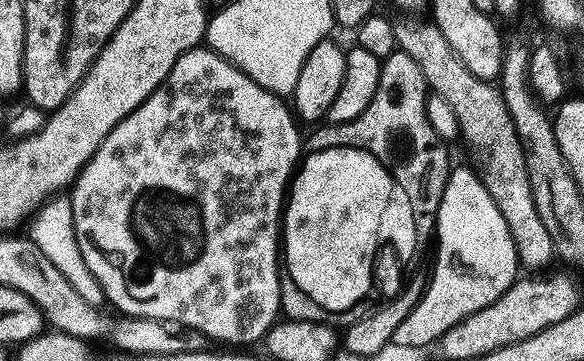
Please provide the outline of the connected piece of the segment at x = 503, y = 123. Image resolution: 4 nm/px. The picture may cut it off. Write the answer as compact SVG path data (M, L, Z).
M403 17L403 20L395 23L399 50L409 53L409 57L421 65L421 73L425 73L428 88L434 94L436 91L440 101L455 114L463 130L464 141L479 150L483 158L481 178L512 230L520 264L526 270L528 267L531 273L546 272L546 267L557 259L555 242L541 221L541 213L537 213L525 149L521 145L521 137L517 137L517 129L502 90L494 82L478 79L469 73L469 69L465 69L465 61L453 53L453 45L445 41L445 33L441 33L439 26L433 21L425 23L419 18Z

